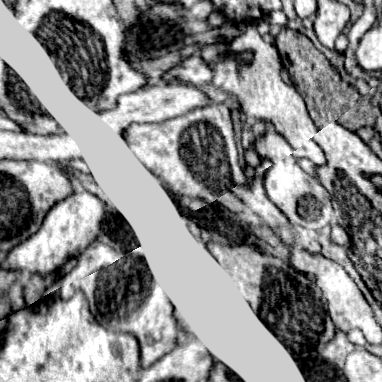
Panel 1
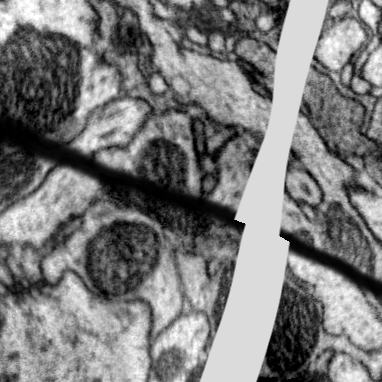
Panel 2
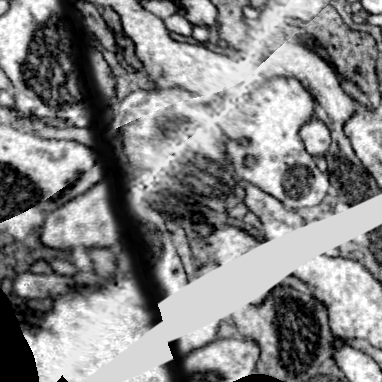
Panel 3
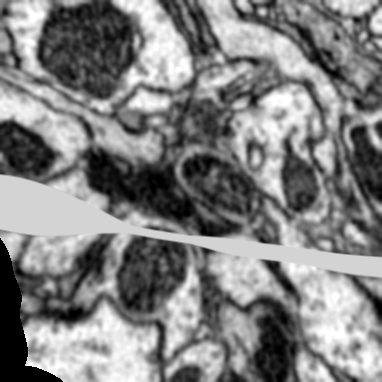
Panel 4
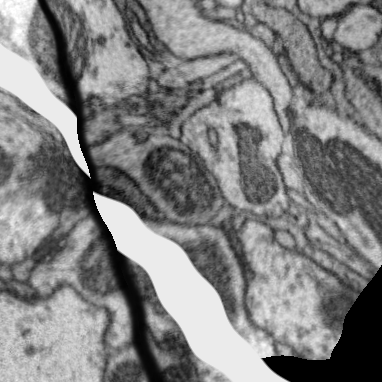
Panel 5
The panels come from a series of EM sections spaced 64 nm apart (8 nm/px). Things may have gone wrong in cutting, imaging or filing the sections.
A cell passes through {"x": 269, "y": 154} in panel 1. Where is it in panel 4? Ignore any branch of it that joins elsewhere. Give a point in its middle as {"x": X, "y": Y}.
{"x": 325, "y": 151}

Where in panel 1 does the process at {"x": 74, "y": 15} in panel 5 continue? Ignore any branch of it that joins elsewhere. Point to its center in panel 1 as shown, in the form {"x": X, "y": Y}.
{"x": 70, "y": 46}

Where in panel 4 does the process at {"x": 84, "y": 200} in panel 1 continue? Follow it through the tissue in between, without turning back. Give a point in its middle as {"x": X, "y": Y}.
{"x": 59, "y": 248}

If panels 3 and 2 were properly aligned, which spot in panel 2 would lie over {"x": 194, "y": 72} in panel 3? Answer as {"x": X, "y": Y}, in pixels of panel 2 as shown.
{"x": 208, "y": 82}

